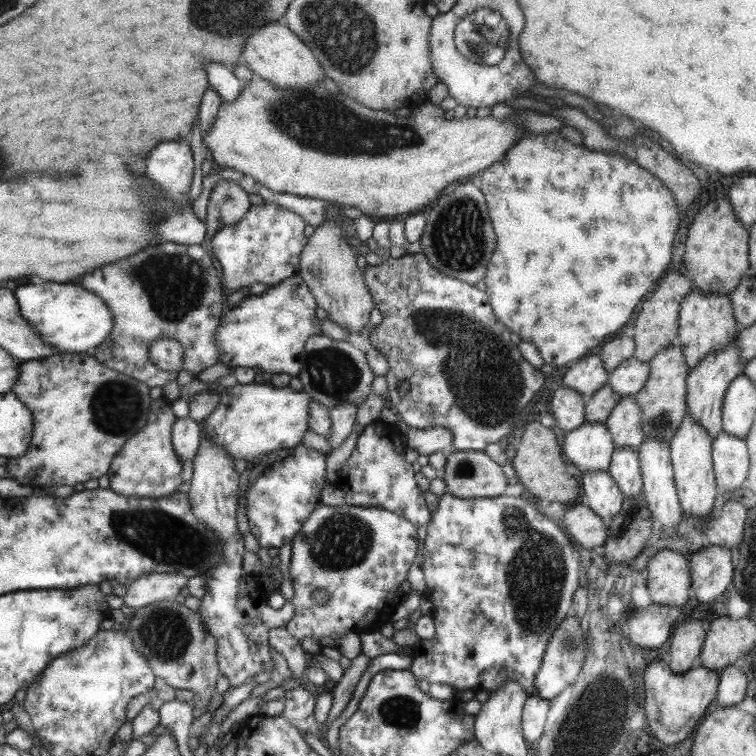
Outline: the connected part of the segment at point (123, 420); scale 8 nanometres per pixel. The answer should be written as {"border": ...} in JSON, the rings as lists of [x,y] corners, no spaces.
{"border":[[[57,353],[45,359],[18,361],[19,378],[13,394],[30,409],[34,416],[34,436],[26,454],[5,460],[10,479],[30,487],[71,486],[103,476],[110,470],[113,456],[122,450],[123,443],[147,424],[152,399],[150,387],[123,373],[103,365],[91,353]]]}

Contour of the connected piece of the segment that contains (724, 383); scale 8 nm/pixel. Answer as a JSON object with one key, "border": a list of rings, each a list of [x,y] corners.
{"border":[[[737,333],[723,350],[712,351],[703,356],[695,368],[690,368],[686,378],[686,417],[693,417],[695,424],[701,424],[710,433],[712,440],[722,433],[722,402],[726,396],[727,387],[741,372],[745,370],[742,357],[739,356],[739,340]]]}

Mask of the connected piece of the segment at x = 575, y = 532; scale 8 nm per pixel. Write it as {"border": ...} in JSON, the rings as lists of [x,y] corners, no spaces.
{"border":[[[585,503],[574,504],[567,510],[561,526],[566,528],[567,536],[585,549],[601,549],[607,538],[607,526]]]}

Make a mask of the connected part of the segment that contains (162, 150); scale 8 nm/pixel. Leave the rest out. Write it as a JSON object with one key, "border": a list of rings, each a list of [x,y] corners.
{"border":[[[185,142],[157,144],[145,160],[144,175],[169,195],[186,194],[191,184],[191,150]]]}

